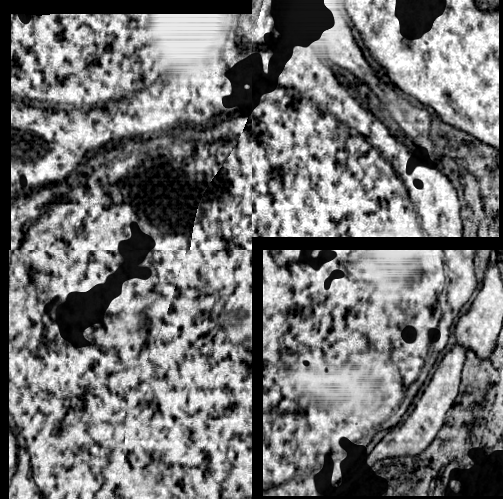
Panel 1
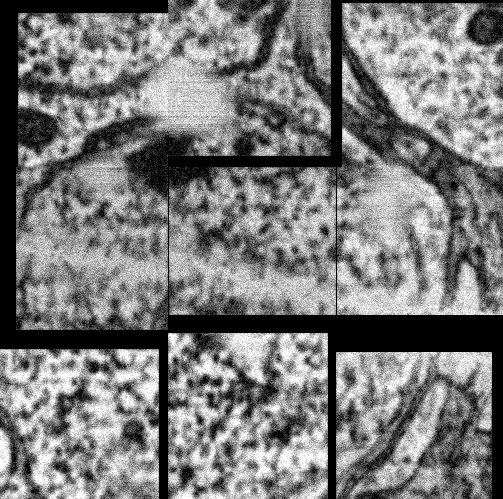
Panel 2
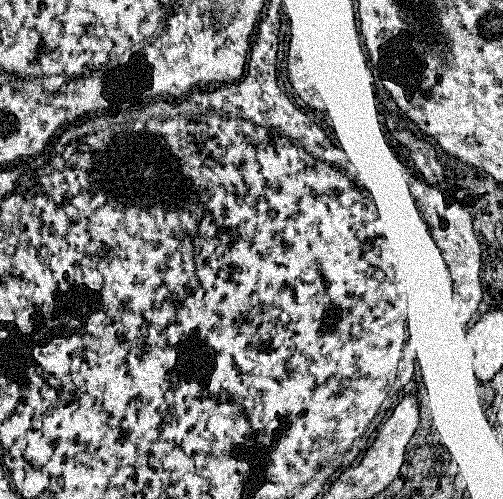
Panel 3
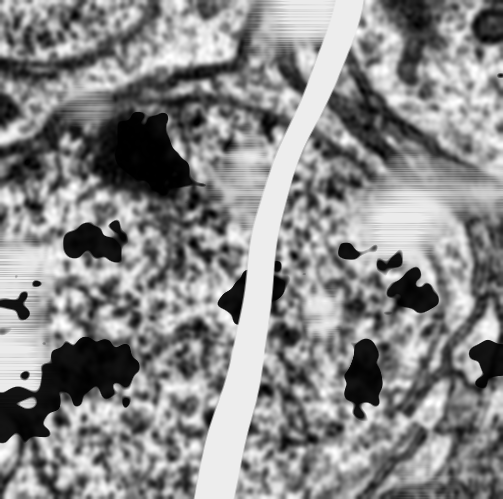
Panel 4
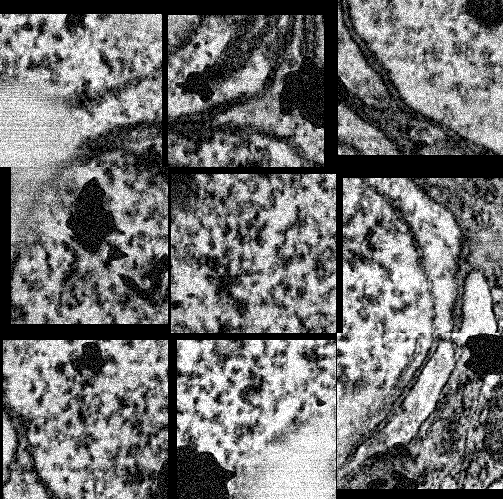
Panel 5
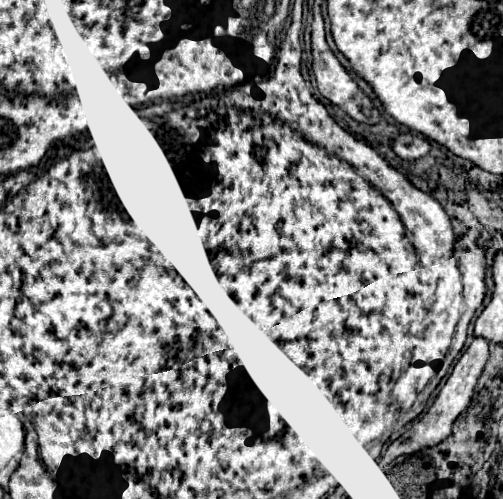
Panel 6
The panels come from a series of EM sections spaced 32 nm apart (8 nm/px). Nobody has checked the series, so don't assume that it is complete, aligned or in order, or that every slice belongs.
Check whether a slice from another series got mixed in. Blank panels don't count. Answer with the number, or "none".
none

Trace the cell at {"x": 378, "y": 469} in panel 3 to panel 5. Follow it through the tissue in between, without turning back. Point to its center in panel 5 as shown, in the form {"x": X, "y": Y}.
{"x": 423, "y": 399}

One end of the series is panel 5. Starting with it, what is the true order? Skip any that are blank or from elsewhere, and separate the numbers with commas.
5, 6, 2, 1, 4, 3

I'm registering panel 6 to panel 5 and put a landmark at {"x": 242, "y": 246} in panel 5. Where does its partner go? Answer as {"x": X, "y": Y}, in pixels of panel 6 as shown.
{"x": 239, "y": 235}

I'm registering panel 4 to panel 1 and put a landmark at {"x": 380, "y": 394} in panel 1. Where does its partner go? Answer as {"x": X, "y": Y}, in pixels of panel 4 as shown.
{"x": 389, "y": 421}

